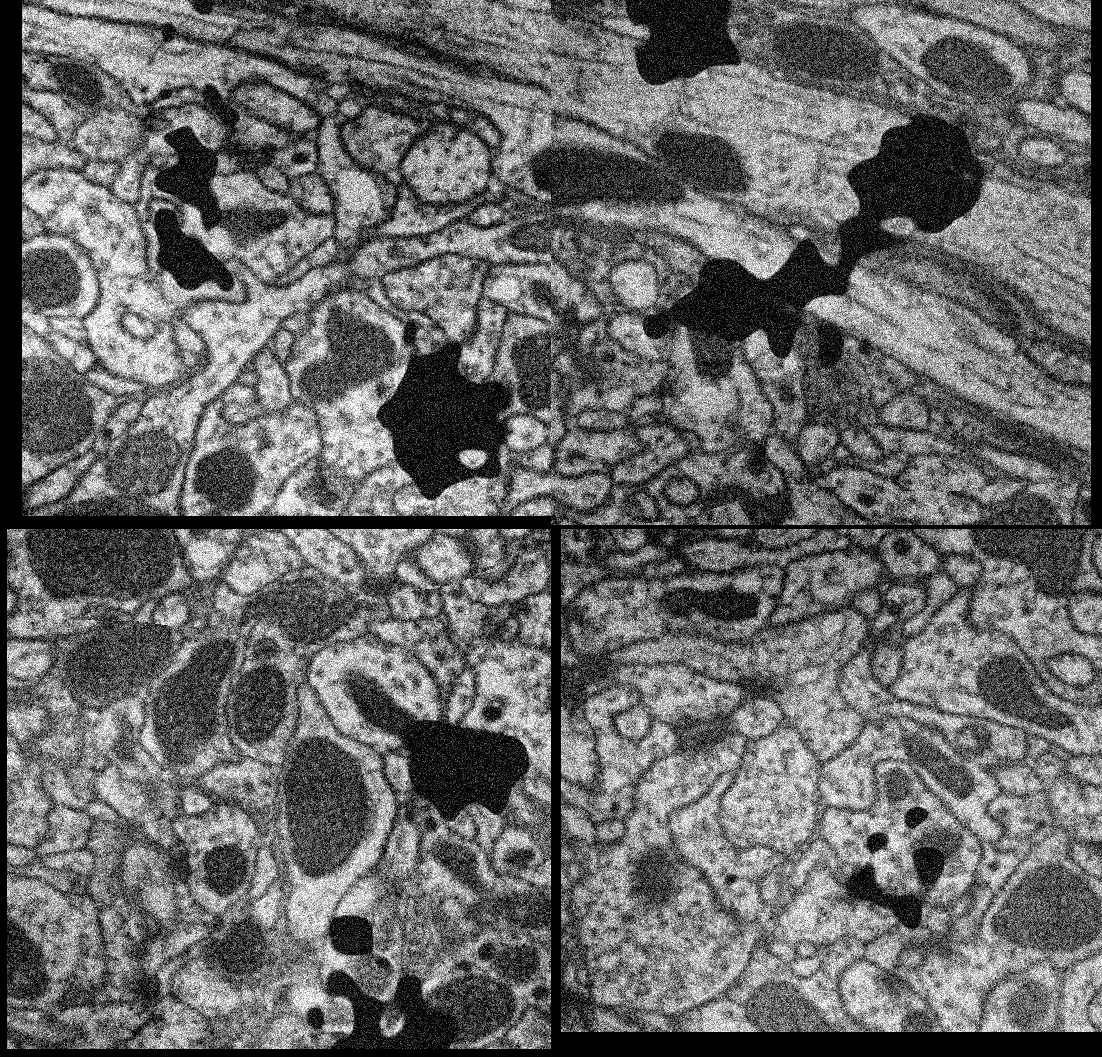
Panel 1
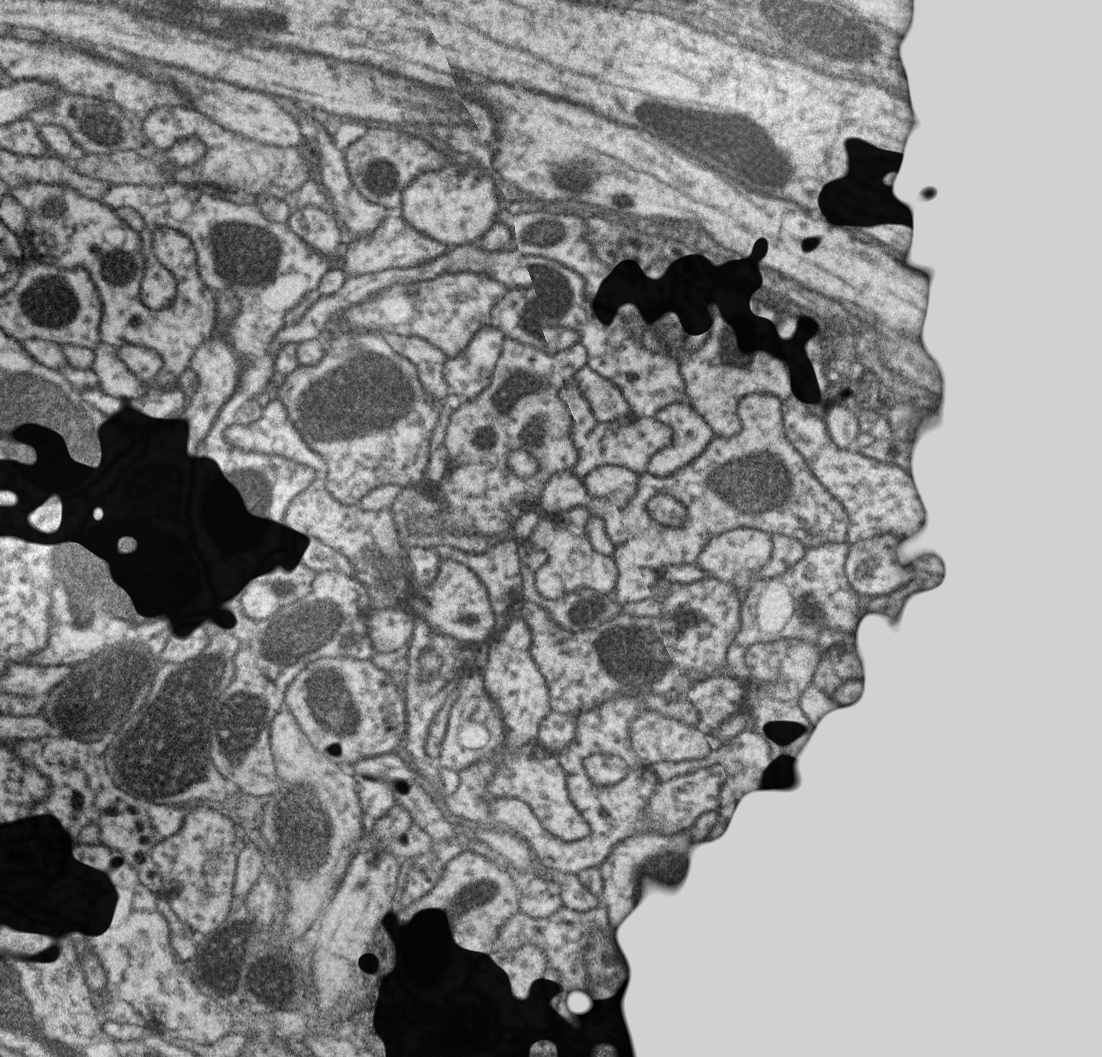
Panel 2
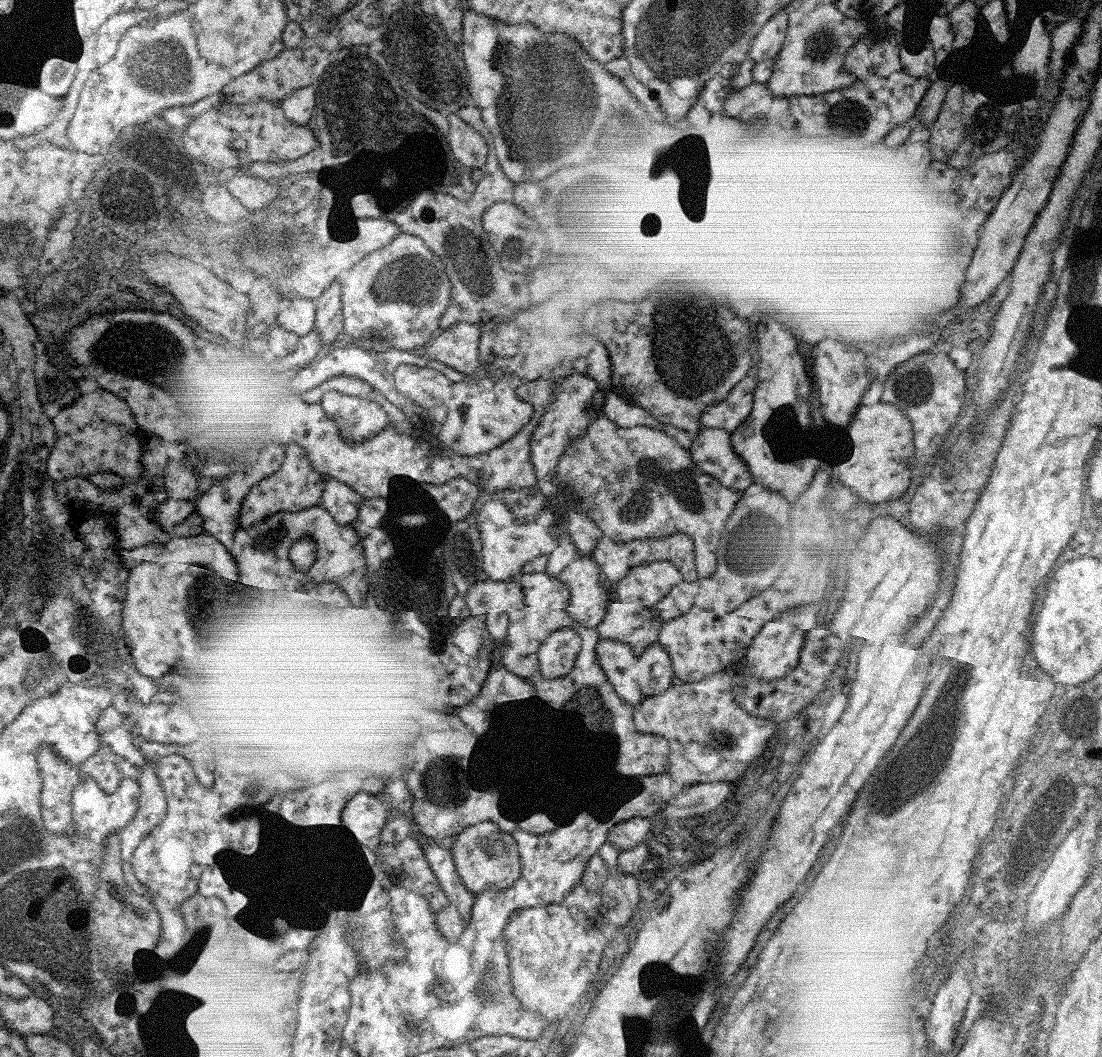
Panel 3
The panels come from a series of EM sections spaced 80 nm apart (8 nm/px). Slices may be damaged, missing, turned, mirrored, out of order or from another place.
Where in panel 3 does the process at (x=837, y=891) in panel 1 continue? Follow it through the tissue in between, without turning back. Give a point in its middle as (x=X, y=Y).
(x=168, y=722)

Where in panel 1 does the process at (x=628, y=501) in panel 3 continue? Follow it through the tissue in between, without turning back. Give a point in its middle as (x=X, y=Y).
(x=469, y=495)

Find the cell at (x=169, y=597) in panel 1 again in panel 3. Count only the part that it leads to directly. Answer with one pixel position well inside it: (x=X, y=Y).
(x=469, y=149)

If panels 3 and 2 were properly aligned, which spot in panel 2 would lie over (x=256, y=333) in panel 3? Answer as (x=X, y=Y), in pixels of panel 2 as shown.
(x=393, y=838)

